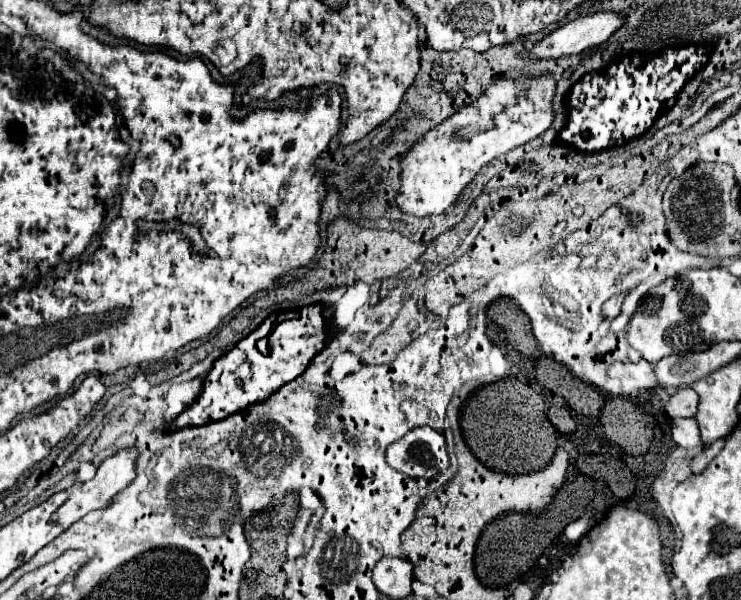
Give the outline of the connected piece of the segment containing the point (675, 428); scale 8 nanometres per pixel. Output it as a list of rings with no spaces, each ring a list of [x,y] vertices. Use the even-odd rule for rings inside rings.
[[[674,419],[672,421],[672,439],[680,447],[700,445],[700,431],[696,419]]]

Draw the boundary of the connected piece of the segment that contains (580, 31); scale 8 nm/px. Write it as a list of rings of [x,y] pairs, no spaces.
[[[598,11],[586,17],[578,17],[536,43],[532,47],[532,57],[550,59],[578,55],[590,47],[606,43],[624,25],[624,21],[626,15],[614,11]]]

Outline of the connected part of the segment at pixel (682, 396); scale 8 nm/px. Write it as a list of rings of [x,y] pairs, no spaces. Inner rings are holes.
[[[680,389],[666,403],[670,417],[694,417],[698,411],[698,393],[694,389]]]

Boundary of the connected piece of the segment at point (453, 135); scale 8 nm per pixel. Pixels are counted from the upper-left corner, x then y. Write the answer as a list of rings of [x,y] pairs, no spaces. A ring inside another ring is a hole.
[[[544,73],[526,79],[524,85],[524,89],[502,89],[502,79],[498,79],[470,105],[424,133],[418,143],[400,157],[400,189],[394,197],[396,207],[414,217],[440,215],[460,197],[466,183],[470,183],[486,163],[542,135],[554,121],[552,99],[556,79]]]

